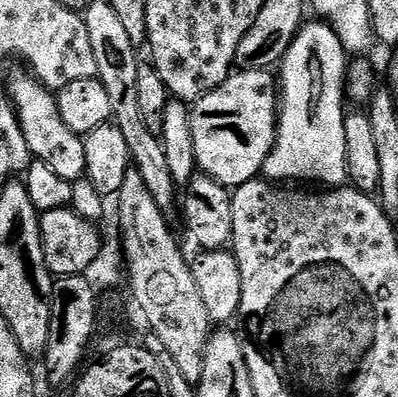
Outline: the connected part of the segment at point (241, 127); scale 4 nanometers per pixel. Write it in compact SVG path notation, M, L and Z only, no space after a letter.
M237 70L221 87L191 104L190 110L194 157L203 174L223 187L235 189L263 172L266 157L274 149L278 118L278 79L271 70Z

